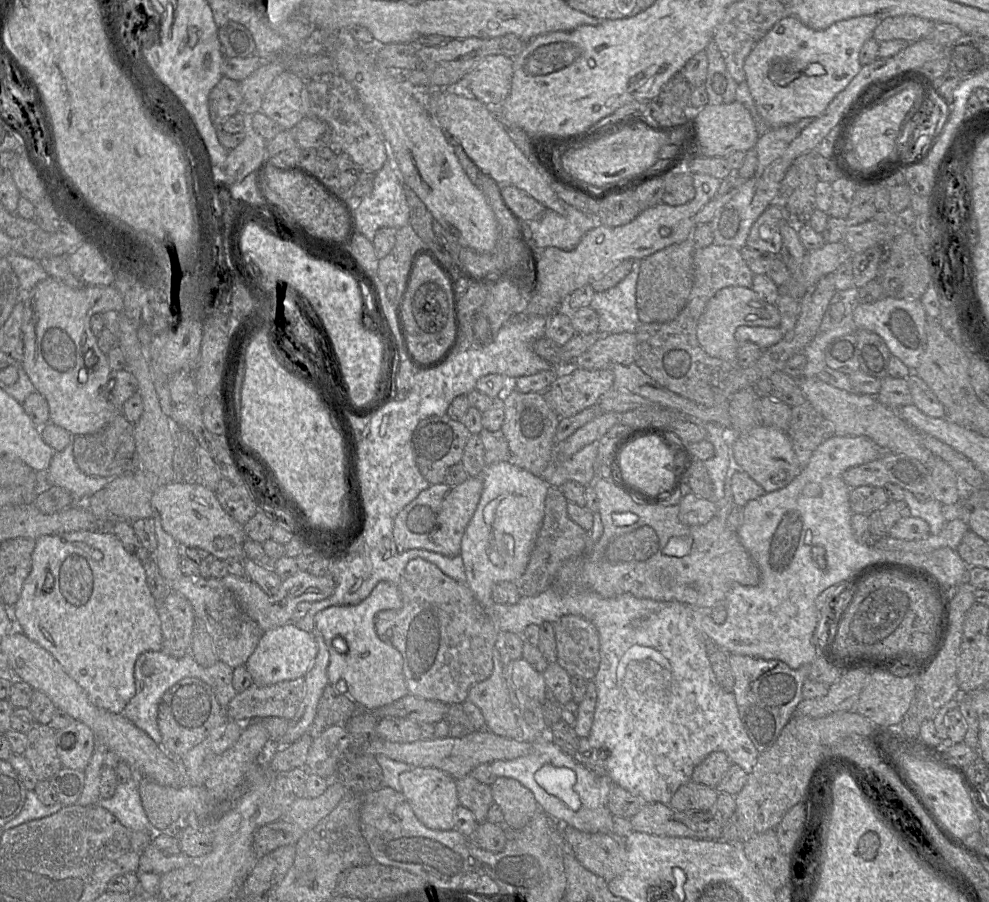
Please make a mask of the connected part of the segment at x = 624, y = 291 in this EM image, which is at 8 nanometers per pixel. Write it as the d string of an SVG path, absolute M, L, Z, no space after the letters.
M635 261L629 274L617 285L594 293L590 307L598 314L598 332L602 335L636 332L640 324L636 307L638 276L639 261Z

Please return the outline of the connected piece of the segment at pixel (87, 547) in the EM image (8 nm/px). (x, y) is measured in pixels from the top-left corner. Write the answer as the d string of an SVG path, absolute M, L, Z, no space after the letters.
M109 529L45 535L36 539L31 571L12 610L16 629L49 652L59 662L64 671L85 690L92 704L115 714L122 714L125 706L136 693L134 666L137 658L145 652L157 652L163 649L158 604L148 587L143 563L130 554Z

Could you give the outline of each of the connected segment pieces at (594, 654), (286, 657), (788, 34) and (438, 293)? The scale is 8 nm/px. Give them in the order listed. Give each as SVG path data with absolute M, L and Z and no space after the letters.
M577 615L562 616L553 625L557 663L571 677L593 681L600 665L600 643L595 625Z
M289 622L262 633L256 649L248 658L245 666L255 685L267 686L304 678L313 665L317 653L318 646L313 634L301 630L294 622Z
M786 15L754 46L744 62L745 81L757 111L769 128L796 123L819 116L835 96L843 91L861 69L859 51L872 37L880 20L873 16L859 16L838 21L824 30L814 30L798 18Z
M425 253L419 254L414 263L403 304L403 319L408 331L409 348L415 358L421 362L438 358L453 339L450 285L446 276Z

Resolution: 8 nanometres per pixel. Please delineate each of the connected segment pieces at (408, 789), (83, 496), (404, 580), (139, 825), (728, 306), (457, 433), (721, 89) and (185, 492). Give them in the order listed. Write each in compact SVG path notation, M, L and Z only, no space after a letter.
M415 767L399 776L402 794L410 804L414 814L426 827L432 830L455 829L455 811L460 805L456 780L436 768Z
M71 435L71 442L67 447L53 455L48 470L43 474L43 479L48 486L57 486L67 490L74 498L75 504L83 504L89 497L105 488L113 478L88 476L79 469L73 455L74 437Z
M414 558L407 563L398 587L402 607L378 612L375 630L382 641L401 653L409 693L449 705L463 704L468 699L470 687L486 680L493 672L493 649L499 637L497 627L466 584L458 583L425 559Z
M135 772L134 777L128 783L118 784L111 798L100 798L98 804L111 812L123 826L132 831L152 830L142 806L138 777Z
M727 287L719 290L708 302L697 325L697 339L703 350L711 357L737 366L738 342L735 332L741 326L778 328L781 322L775 304L769 304L752 288Z
M432 415L422 419L412 434L412 448L416 465L431 484L444 483L448 469L461 462L464 447L472 434L461 421L445 415Z
M714 40L709 42L705 51L708 67L704 86L708 94L708 104L730 104L735 101L738 84L729 73Z
M172 482L156 490L151 505L160 516L163 529L179 545L206 551L221 561L248 559L243 549L247 539L243 526L223 510L213 490L200 483Z

